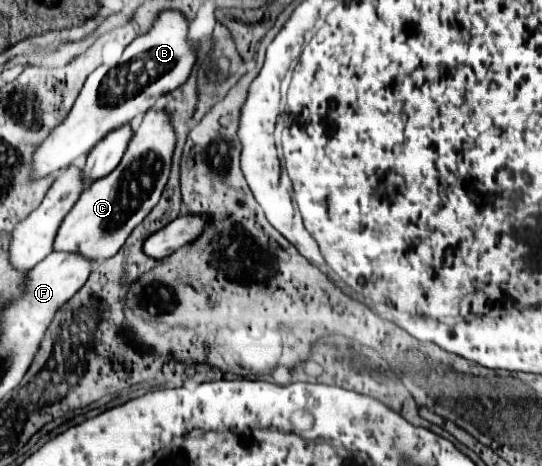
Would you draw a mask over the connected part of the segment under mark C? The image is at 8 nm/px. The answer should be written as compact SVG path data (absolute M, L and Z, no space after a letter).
M162 107L148 111L136 127L120 165L110 175L90 183L64 217L54 239L54 251L80 253L92 263L102 263L104 259L116 255L132 229L142 223L142 219L158 203L170 175L174 143L176 135L168 113Z

